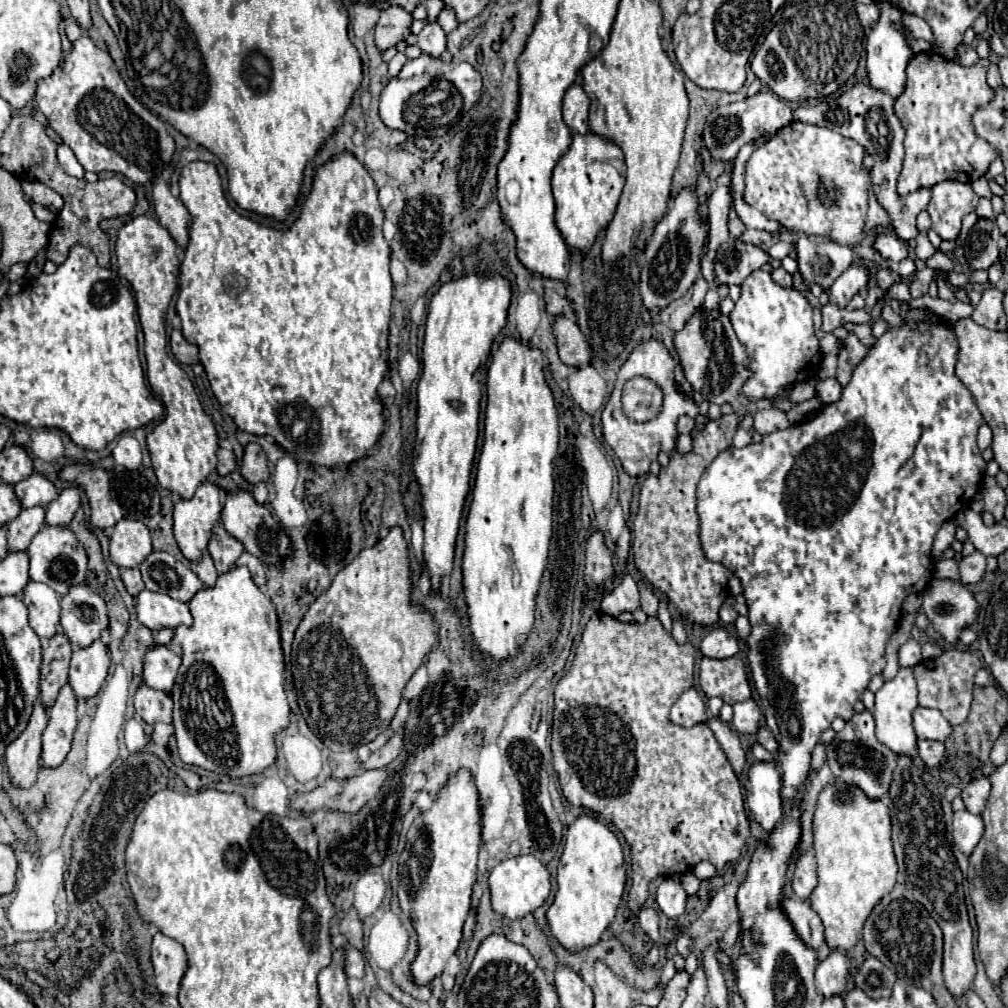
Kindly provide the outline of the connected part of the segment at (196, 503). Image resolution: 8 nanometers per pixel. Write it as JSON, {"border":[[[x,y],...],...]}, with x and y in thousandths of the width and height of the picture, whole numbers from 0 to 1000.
{"border":[[[201,476],[188,496],[178,494],[172,502],[172,530],[178,546],[189,558],[195,558],[199,548],[205,546],[211,522],[217,518],[219,510],[217,484]]]}

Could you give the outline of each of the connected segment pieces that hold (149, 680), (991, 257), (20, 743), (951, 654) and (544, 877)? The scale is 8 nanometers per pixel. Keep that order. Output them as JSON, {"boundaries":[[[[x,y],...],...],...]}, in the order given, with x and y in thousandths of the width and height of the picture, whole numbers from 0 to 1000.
{"boundaries":[[[[152,641],[142,651],[142,677],[154,685],[168,687],[172,683],[180,653],[166,641]]],[[[971,216],[961,228],[957,238],[957,258],[961,266],[981,266],[991,256],[991,238],[993,230],[987,222],[987,216]]],[[[37,694],[25,726],[5,744],[7,768],[17,782],[29,782],[37,774],[41,762],[41,728],[47,722],[47,714],[47,706],[41,694]]],[[[939,645],[936,651],[926,653],[926,655],[916,655],[906,663],[908,675],[910,675],[910,685],[912,685],[912,698],[920,702],[930,702],[934,708],[939,712],[943,720],[953,718],[963,702],[965,694],[965,671],[973,663],[971,651],[963,647],[953,647],[953,645]]],[[[527,847],[523,849],[511,849],[505,853],[495,855],[487,869],[485,869],[485,883],[487,883],[487,897],[489,903],[499,907],[501,911],[519,911],[521,907],[531,905],[545,889],[547,885],[547,875],[545,875],[545,865],[543,861]]]]}

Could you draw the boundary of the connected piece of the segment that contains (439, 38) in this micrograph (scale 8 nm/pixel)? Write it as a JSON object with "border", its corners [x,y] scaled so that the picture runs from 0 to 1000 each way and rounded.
{"border":[[[428,22],[428,24],[422,24],[422,28],[414,36],[414,46],[418,48],[418,52],[422,52],[422,54],[426,54],[430,58],[436,58],[443,48],[441,38],[443,36],[438,30],[438,26],[434,22]]]}

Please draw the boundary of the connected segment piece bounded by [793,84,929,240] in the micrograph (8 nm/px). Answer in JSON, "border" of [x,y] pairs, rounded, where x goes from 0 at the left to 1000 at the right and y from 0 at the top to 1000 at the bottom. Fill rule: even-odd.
{"border":[[[848,83],[840,91],[836,91],[830,99],[816,99],[809,103],[795,103],[789,111],[787,117],[799,123],[809,123],[809,125],[818,125],[824,127],[838,137],[844,137],[852,141],[860,153],[868,157],[866,167],[862,169],[864,181],[866,181],[866,192],[870,194],[870,200],[882,210],[886,230],[894,238],[904,238],[912,232],[910,228],[910,212],[920,206],[922,202],[922,192],[902,192],[894,194],[890,192],[890,177],[896,165],[896,137],[898,129],[892,121],[892,117],[886,111],[886,97],[880,95],[878,91],[866,89],[862,83]]]}

